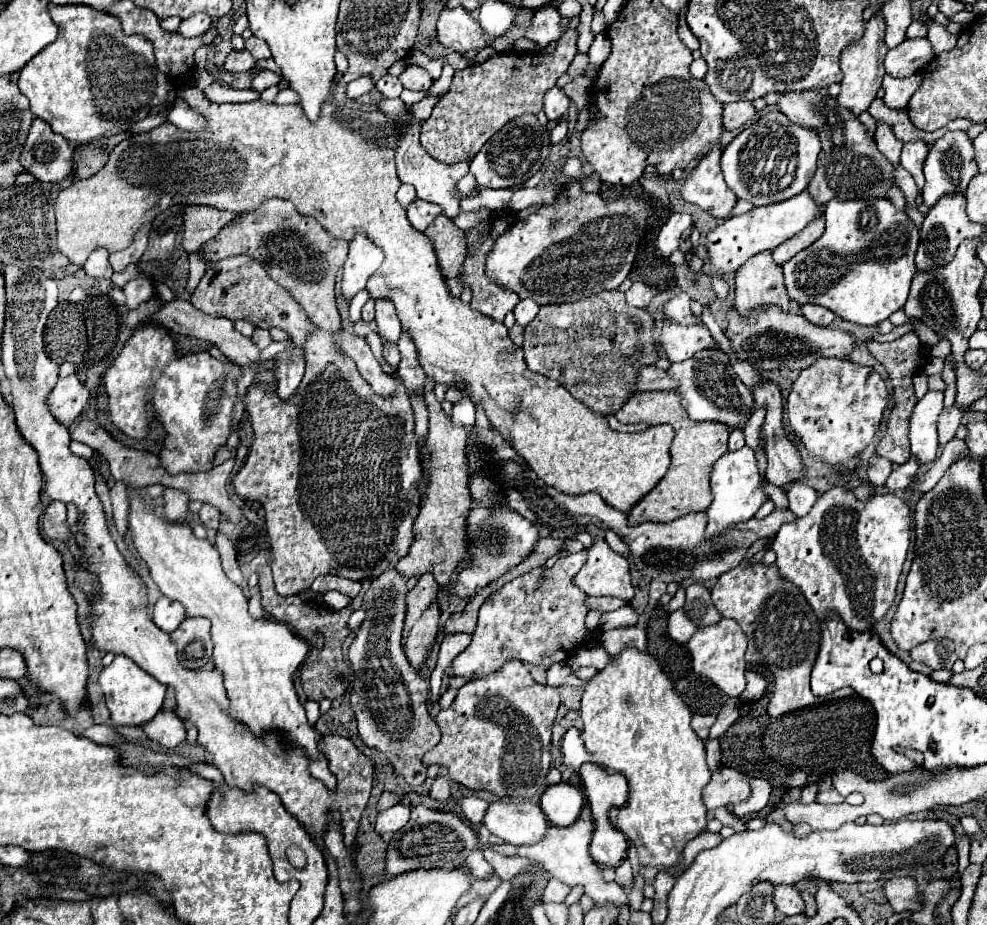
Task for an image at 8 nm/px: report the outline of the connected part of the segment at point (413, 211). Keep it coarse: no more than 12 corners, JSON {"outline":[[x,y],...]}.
{"outline":[[420,199],[408,209],[408,221],[424,231],[440,213],[440,207]]}

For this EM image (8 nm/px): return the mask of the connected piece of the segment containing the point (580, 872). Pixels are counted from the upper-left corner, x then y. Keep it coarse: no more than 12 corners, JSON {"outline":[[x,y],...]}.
{"outline":[[592,819],[550,825],[550,837],[518,855],[540,861],[594,905],[630,907],[624,889],[604,881],[588,853]]}

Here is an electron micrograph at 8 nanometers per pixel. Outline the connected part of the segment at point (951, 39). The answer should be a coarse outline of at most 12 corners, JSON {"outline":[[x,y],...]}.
{"outline":[[922,15],[930,25],[928,39],[934,53],[954,49],[958,37],[948,33],[942,25]]}

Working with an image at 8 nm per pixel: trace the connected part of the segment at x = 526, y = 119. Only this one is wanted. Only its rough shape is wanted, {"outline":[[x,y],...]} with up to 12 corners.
{"outline":[[520,115],[478,151],[478,187],[528,181],[550,153],[550,131]]}

